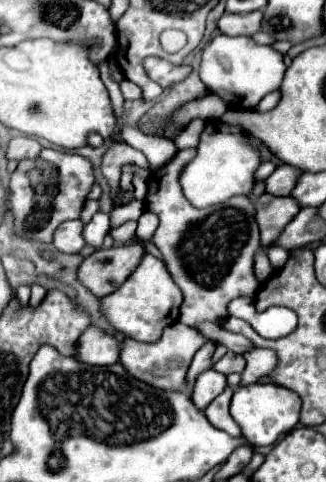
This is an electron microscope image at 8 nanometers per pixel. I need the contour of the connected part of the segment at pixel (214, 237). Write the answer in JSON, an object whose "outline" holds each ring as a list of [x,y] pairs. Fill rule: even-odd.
{"outline":[[[181,149],[165,167],[153,171],[147,177],[145,197],[145,209],[159,217],[153,243],[161,251],[167,271],[185,297],[179,323],[193,329],[205,321],[221,325],[229,317],[229,301],[241,295],[253,297],[257,293],[259,281],[255,281],[253,275],[253,255],[261,247],[259,227],[253,217],[255,209],[249,197],[231,197],[227,203],[207,209],[197,209],[183,197],[179,173],[195,157],[195,153],[195,149]]]}

